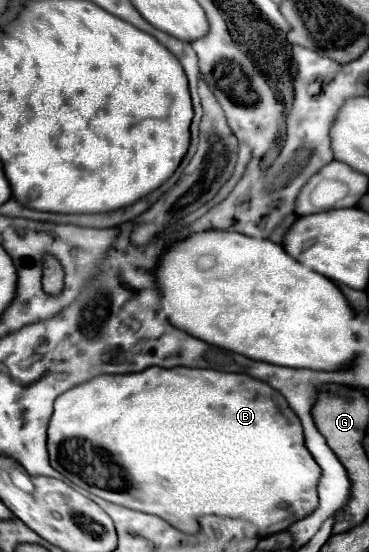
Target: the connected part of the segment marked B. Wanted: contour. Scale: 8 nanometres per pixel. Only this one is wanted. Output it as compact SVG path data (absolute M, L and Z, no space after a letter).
M146 368L142 372L130 372L130 374L100 374L88 382L82 382L68 392L60 394L54 402L54 414L50 418L48 426L48 452L50 452L50 464L62 474L62 468L74 476L80 478L88 484L90 492L96 494L96 486L104 490L112 490L114 496L100 496L104 500L110 500L114 504L122 504L126 508L138 510L138 512L150 512L172 526L178 526L178 530L186 534L196 534L198 524L196 520L206 514L216 514L216 516L228 516L228 518L244 518L252 524L258 526L260 536L276 534L286 530L292 522L298 522L300 518L306 518L316 510L318 506L318 480L320 480L320 466L312 458L310 450L304 444L302 436L302 424L300 420L288 418L284 412L288 410L286 402L278 396L274 388L270 388L266 382L256 380L246 374L230 374L230 372L220 372L220 370L202 370L202 368Z

